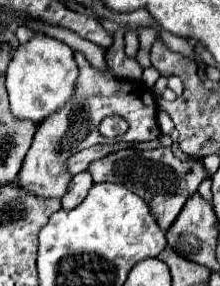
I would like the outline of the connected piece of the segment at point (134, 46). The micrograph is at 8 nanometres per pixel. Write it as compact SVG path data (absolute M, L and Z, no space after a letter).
M129 30L125 34L125 54L129 58L135 58L137 56L137 50L139 50L139 40L137 40L137 32L135 30Z

